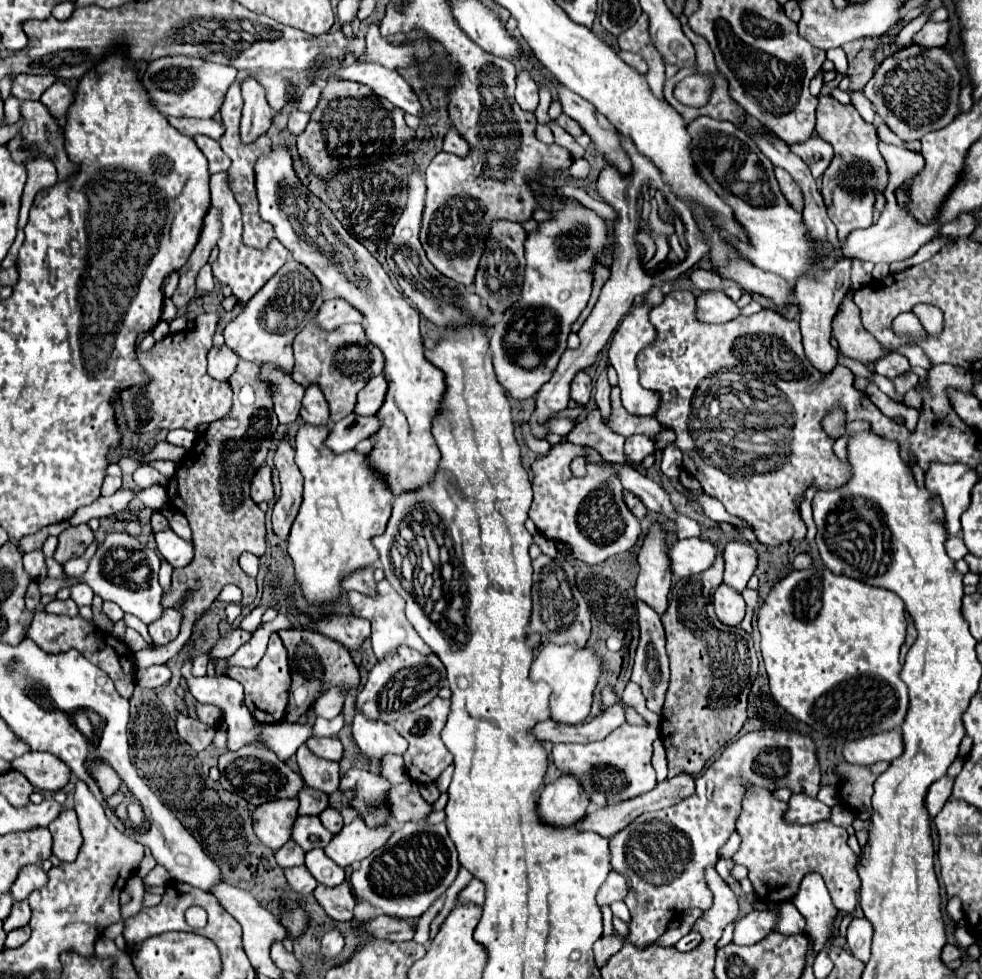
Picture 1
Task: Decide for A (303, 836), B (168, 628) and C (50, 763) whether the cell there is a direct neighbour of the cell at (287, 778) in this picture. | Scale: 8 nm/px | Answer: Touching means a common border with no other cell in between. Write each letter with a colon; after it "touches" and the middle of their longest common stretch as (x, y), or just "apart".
A: apart
B: apart
C: apart

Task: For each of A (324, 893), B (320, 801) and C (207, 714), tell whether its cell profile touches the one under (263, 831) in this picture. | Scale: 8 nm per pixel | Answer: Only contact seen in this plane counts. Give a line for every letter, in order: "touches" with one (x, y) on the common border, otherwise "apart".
A: apart
B: touches (298, 805)
C: apart

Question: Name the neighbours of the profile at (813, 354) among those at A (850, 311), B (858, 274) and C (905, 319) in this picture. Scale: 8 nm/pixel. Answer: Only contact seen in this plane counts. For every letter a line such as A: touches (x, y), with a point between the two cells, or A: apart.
A: touches (837, 312)
B: touches (850, 274)
C: apart

